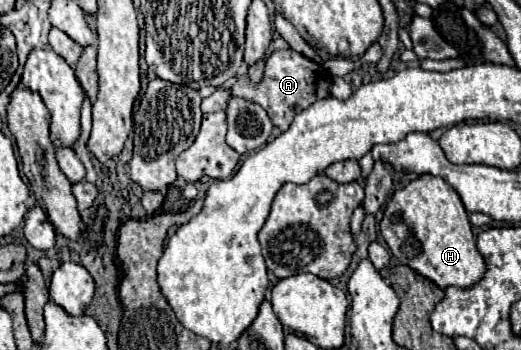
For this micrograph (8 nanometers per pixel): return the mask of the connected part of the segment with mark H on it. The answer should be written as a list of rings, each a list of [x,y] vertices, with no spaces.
[[[426,174],[398,190],[384,210],[380,232],[400,264],[410,266],[442,290],[450,286],[472,288],[488,270],[484,256],[476,248],[466,208],[458,192],[442,178]]]

